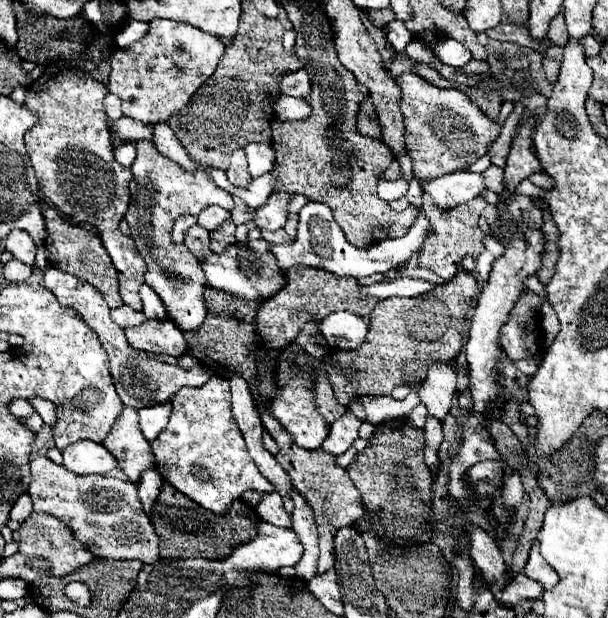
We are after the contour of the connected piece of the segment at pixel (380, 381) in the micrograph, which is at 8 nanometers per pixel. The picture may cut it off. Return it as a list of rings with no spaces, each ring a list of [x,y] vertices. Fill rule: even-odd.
[[[460,269],[448,283],[436,285],[436,291],[412,299],[384,299],[372,315],[366,341],[354,351],[334,351],[334,359],[344,367],[358,371],[358,379],[344,379],[330,361],[324,361],[326,373],[334,387],[336,399],[346,405],[350,399],[362,395],[390,395],[398,385],[414,385],[426,377],[432,361],[454,361],[464,345],[466,315],[478,295],[478,283],[472,273]]]

